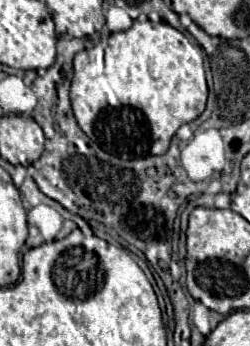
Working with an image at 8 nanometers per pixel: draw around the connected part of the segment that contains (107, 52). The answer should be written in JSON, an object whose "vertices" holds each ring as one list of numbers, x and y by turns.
{"vertices":[[135,20,129,30,111,33,109,38,100,41,93,48,83,50,83,52,75,55,73,73,73,80,71,80,71,106,73,106,73,114,77,118,79,128,87,134,87,138,91,142,99,144,105,152,109,152,113,156,119,156,123,160,165,154,167,148,169,148,171,138,177,132,177,128,181,124,187,124,187,122,195,120,205,110,205,102,207,102,207,82,205,82,205,70,203,70,203,50,194,39,189,38,183,32,179,32,179,30,175,30,173,26,169,26,165,22,153,24,151,20]]}

